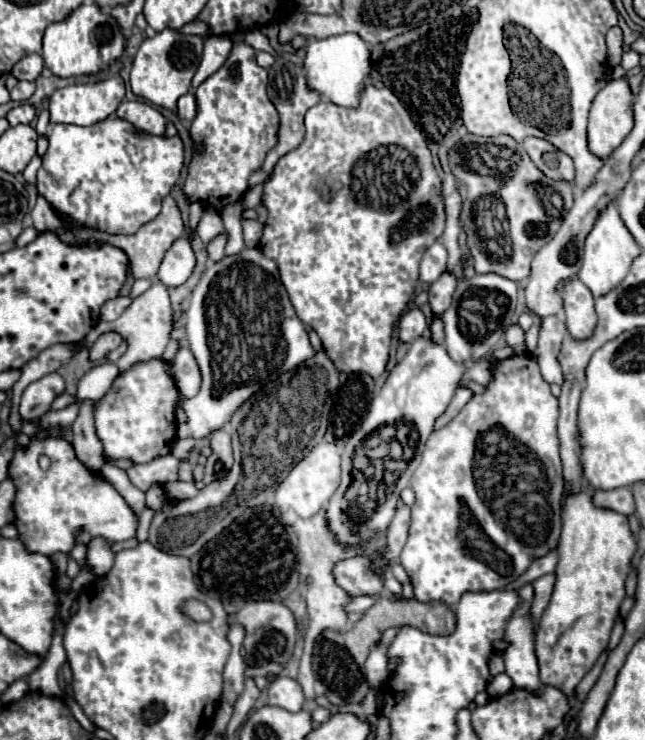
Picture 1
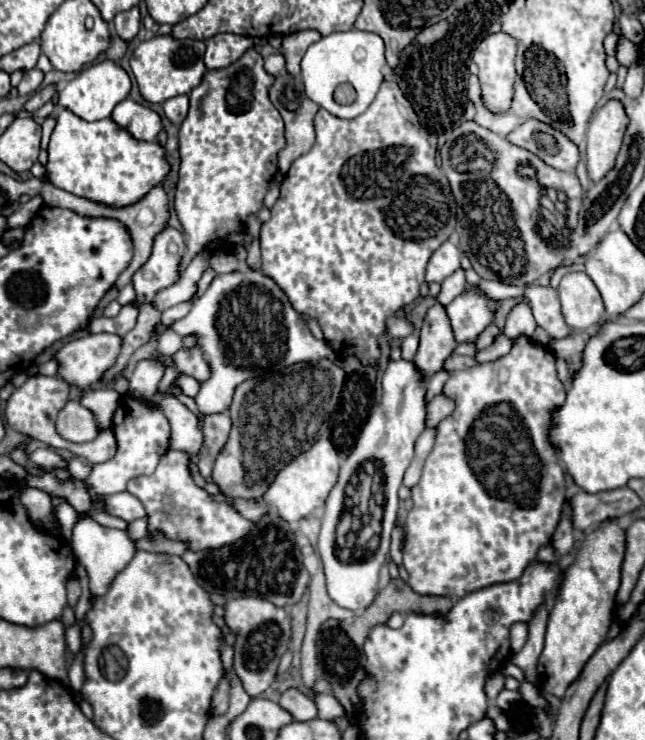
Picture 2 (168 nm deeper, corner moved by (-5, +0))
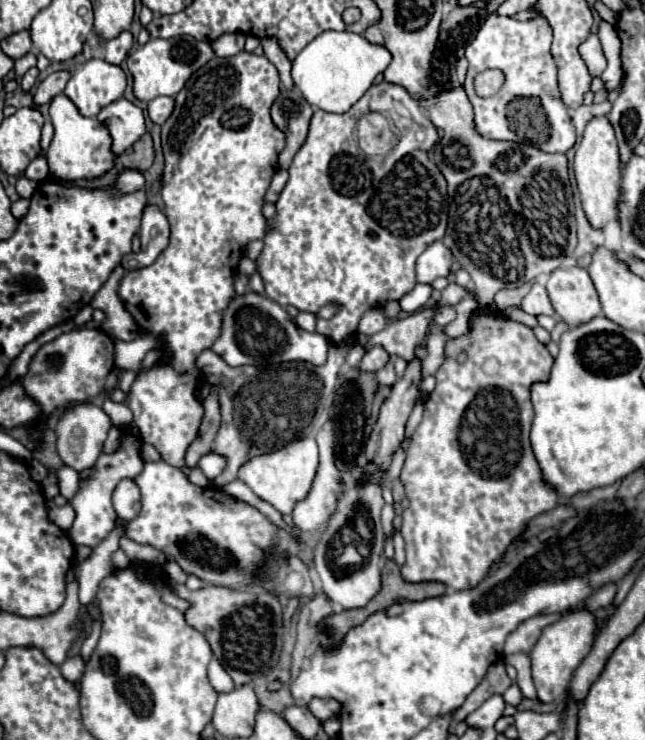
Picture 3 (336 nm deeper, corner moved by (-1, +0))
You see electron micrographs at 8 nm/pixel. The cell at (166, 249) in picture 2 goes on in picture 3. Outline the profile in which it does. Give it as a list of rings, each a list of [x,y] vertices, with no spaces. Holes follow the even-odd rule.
[[[146,206],[140,226],[142,248],[138,254],[126,254],[122,258],[122,266],[126,270],[138,270],[150,266],[164,252],[164,246],[168,246],[168,238],[170,238],[170,226],[166,216],[156,206]]]

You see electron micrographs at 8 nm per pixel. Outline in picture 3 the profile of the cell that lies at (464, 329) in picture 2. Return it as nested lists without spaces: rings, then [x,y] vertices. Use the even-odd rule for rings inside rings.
[[[442,306],[442,308],[438,308],[438,312],[436,312],[436,316],[434,316],[434,324],[438,324],[440,328],[444,328],[444,326],[448,326],[454,318],[456,318],[456,310],[454,310],[452,306]]]

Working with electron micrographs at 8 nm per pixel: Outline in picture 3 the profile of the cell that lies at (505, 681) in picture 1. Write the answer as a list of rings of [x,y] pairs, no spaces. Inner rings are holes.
[[[512,684],[512,686],[510,686],[506,692],[504,692],[504,700],[506,700],[510,706],[518,708],[518,706],[520,706],[520,702],[524,700],[524,696],[522,696],[520,688],[518,688],[516,684]]]

